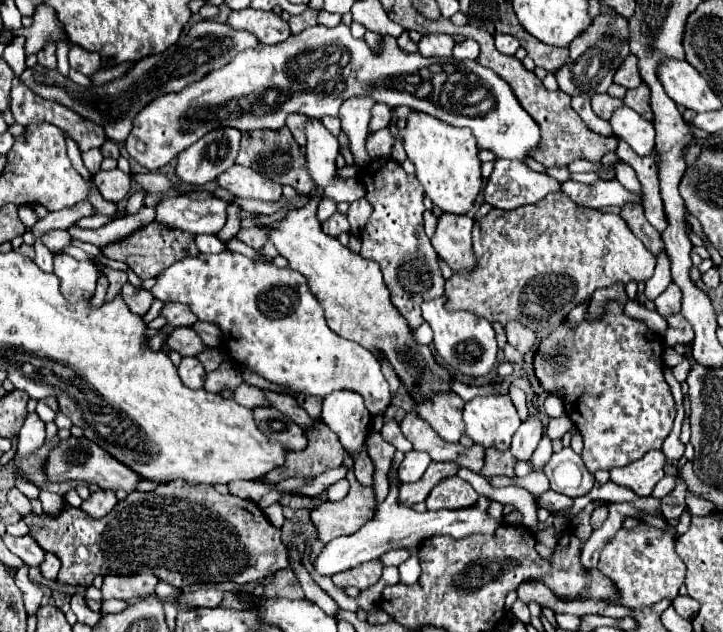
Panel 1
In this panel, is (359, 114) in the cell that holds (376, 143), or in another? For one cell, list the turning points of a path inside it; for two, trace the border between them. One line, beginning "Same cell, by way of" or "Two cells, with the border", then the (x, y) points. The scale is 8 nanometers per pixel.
Two cells, with the border (370, 133), (367, 136), (365, 148), (367, 149), (367, 152), (369, 153), (369, 156), (372, 158), (372, 160)

